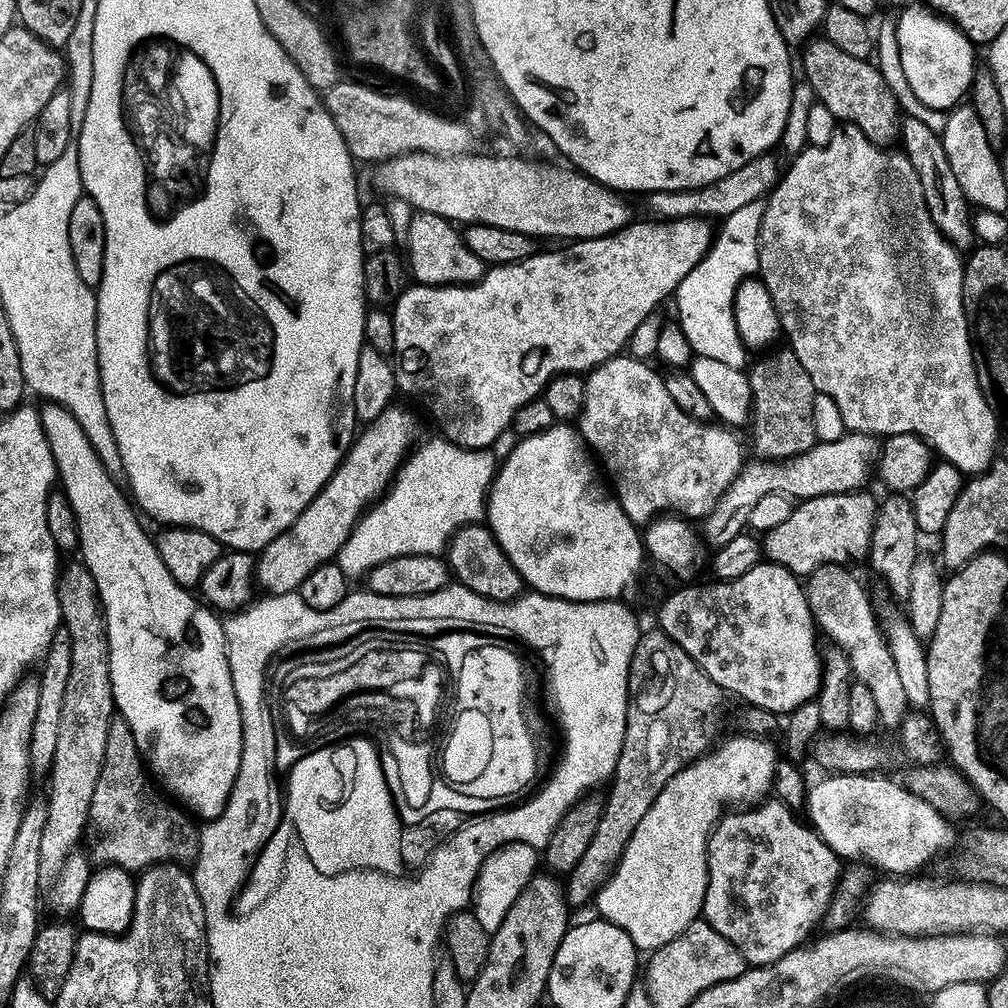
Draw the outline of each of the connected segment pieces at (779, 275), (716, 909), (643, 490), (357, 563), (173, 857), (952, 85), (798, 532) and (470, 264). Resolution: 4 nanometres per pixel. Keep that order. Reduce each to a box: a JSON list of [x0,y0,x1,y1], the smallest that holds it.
[[758,123,1002,474],[702,798,841,966],[578,354,742,525],[335,438,498,582],[88,714,200,874],[896,4,978,111],[763,490,877,578],[406,211,486,284]]

